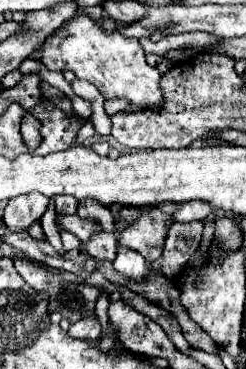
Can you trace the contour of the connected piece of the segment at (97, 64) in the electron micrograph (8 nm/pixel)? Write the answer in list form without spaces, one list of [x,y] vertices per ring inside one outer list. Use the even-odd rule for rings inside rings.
[[[73,17],[67,23],[67,29],[63,29],[63,33],[57,33],[55,37],[47,37],[45,45],[41,51],[35,53],[43,65],[49,71],[73,71],[79,79],[85,79],[89,83],[93,83],[103,99],[127,99],[131,105],[139,105],[141,109],[149,109],[153,113],[157,113],[165,101],[163,91],[159,87],[161,81],[161,73],[147,65],[145,61],[145,51],[141,49],[137,39],[127,39],[121,33],[103,33],[103,29],[99,29],[99,25],[95,25],[95,21],[87,21],[87,17]]]

